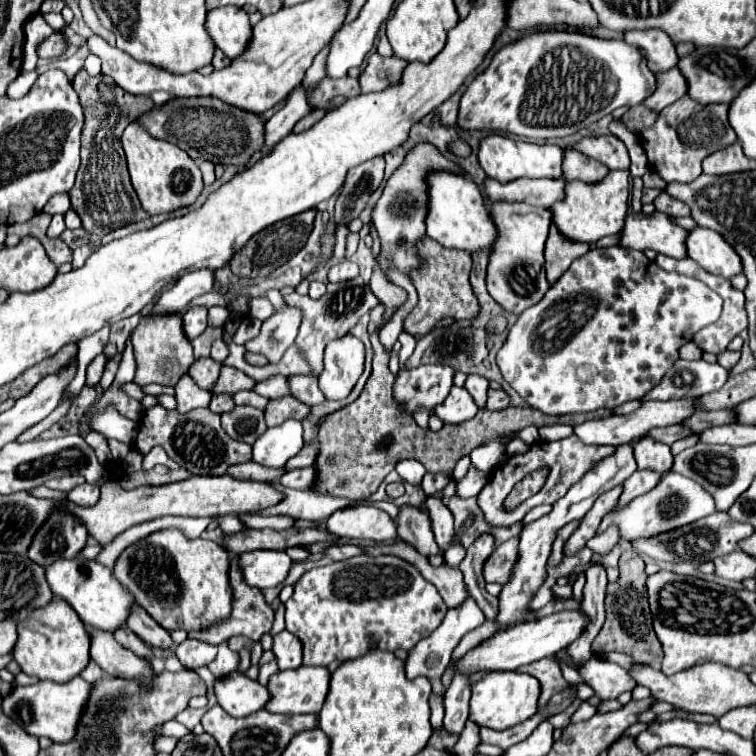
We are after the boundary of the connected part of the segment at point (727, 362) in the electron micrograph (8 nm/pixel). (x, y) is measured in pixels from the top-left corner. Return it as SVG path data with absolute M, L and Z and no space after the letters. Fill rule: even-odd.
M724 350L718 354L718 364L726 370L732 370L732 366L738 362L740 358L740 352L730 352L730 350Z

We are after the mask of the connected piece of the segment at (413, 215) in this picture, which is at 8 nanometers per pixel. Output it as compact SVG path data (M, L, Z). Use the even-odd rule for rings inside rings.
M428 144L416 146L416 150L412 150L412 154L408 154L408 158L404 160L404 166L400 166L400 170L396 170L396 174L392 174L392 178L386 182L384 194L372 212L372 224L376 226L378 236L382 240L382 252L378 258L384 272L390 264L386 258L392 258L392 264L404 274L410 274L412 268L420 266L420 258L416 254L416 242L424 236L424 214L426 214L426 202L428 202L424 176L430 170L448 170L454 174L464 174L460 166L444 158L434 146L428 146ZM400 238L406 240L404 246L398 246Z

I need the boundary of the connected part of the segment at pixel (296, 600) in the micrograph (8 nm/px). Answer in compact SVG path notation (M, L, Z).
M384 554L384 556L356 556L356 558L350 558L350 560L344 560L344 562L334 562L330 566L314 568L310 572L306 572L294 584L294 594L288 598L288 602L284 606L286 606L286 630L292 632L296 638L300 638L300 642L304 644L304 666L328 666L332 660L360 658L366 652L370 652L372 646L378 648L378 650L388 650L388 652L394 652L398 648L412 650L412 646L416 646L422 638L430 636L442 624L442 620L446 616L446 610L448 610L444 606L444 600L440 598L440 594L438 594L438 590L436 590L434 584L430 584L412 564L408 564L406 560L402 560L398 556L390 556L390 554Z

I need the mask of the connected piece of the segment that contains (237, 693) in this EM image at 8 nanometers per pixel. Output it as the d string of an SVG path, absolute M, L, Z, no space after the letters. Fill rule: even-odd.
M230 674L228 678L220 678L214 690L218 704L236 718L262 710L272 698L266 686L246 678L244 674Z

